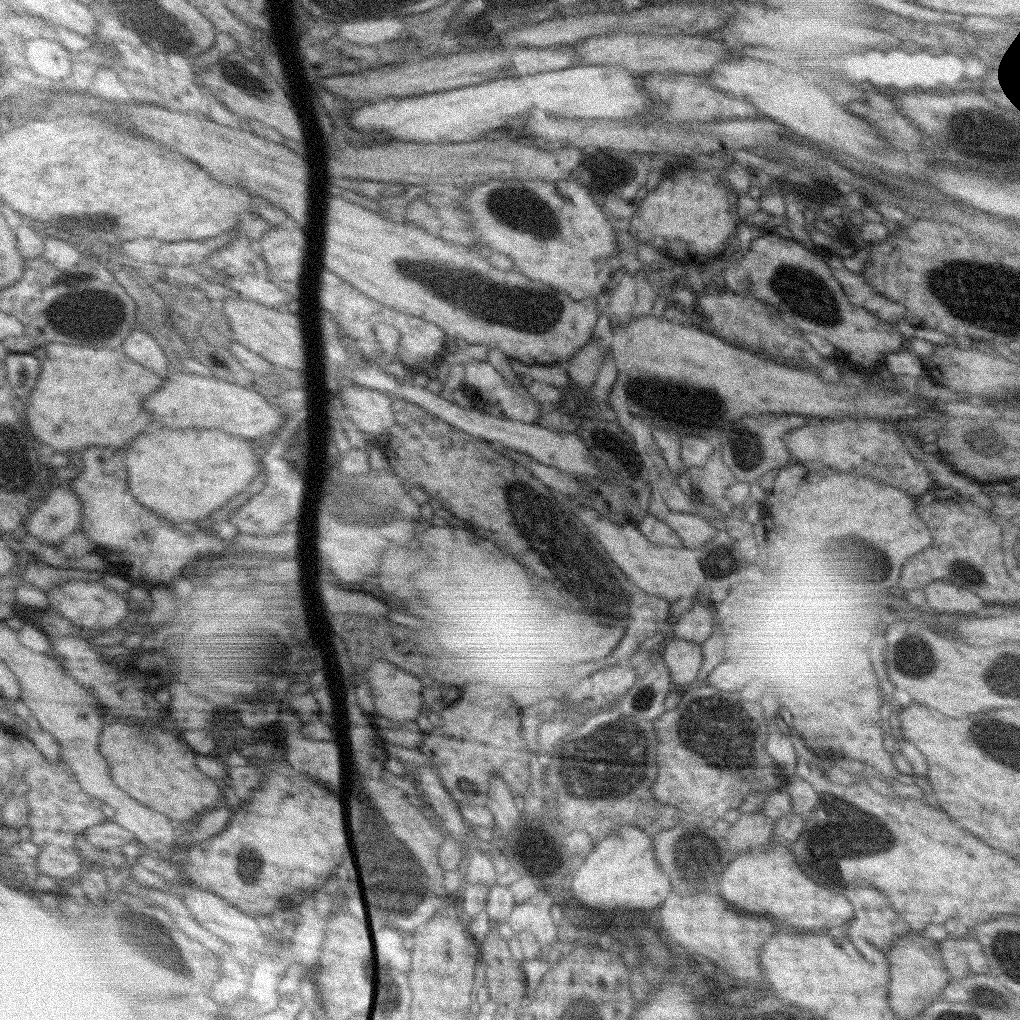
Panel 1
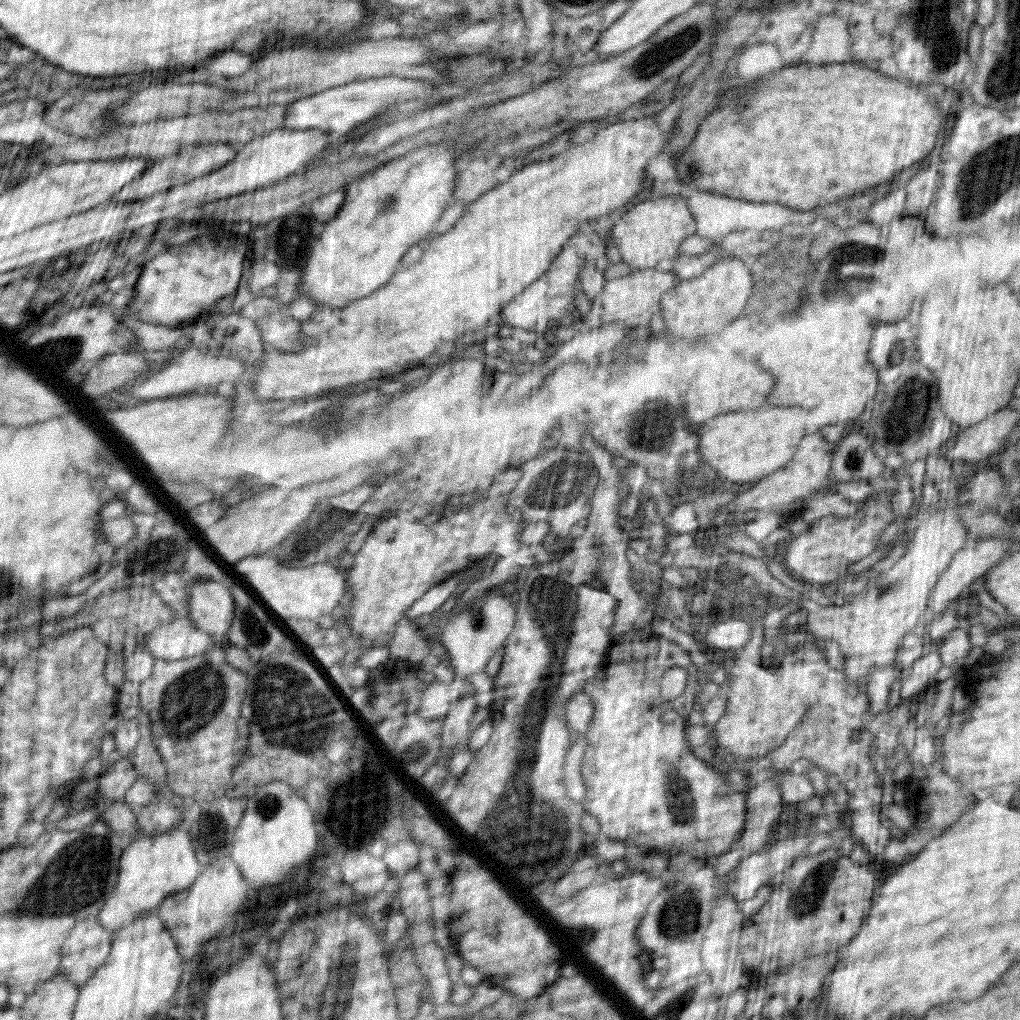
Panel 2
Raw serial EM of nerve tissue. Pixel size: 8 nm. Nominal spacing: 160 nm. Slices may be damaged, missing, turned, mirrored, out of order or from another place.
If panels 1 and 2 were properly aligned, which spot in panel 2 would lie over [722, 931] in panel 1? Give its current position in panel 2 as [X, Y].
[196, 942]

